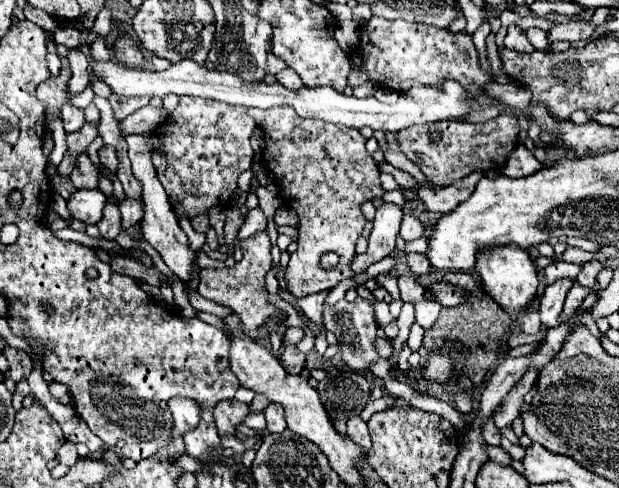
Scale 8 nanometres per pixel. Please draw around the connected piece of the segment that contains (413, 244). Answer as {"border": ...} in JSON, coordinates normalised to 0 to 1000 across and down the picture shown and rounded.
{"border":[[[682,484],[672,492],[658,494],[654,498],[654,514],[656,518],[675,516],[687,518],[691,508],[691,490],[688,484]]]}

